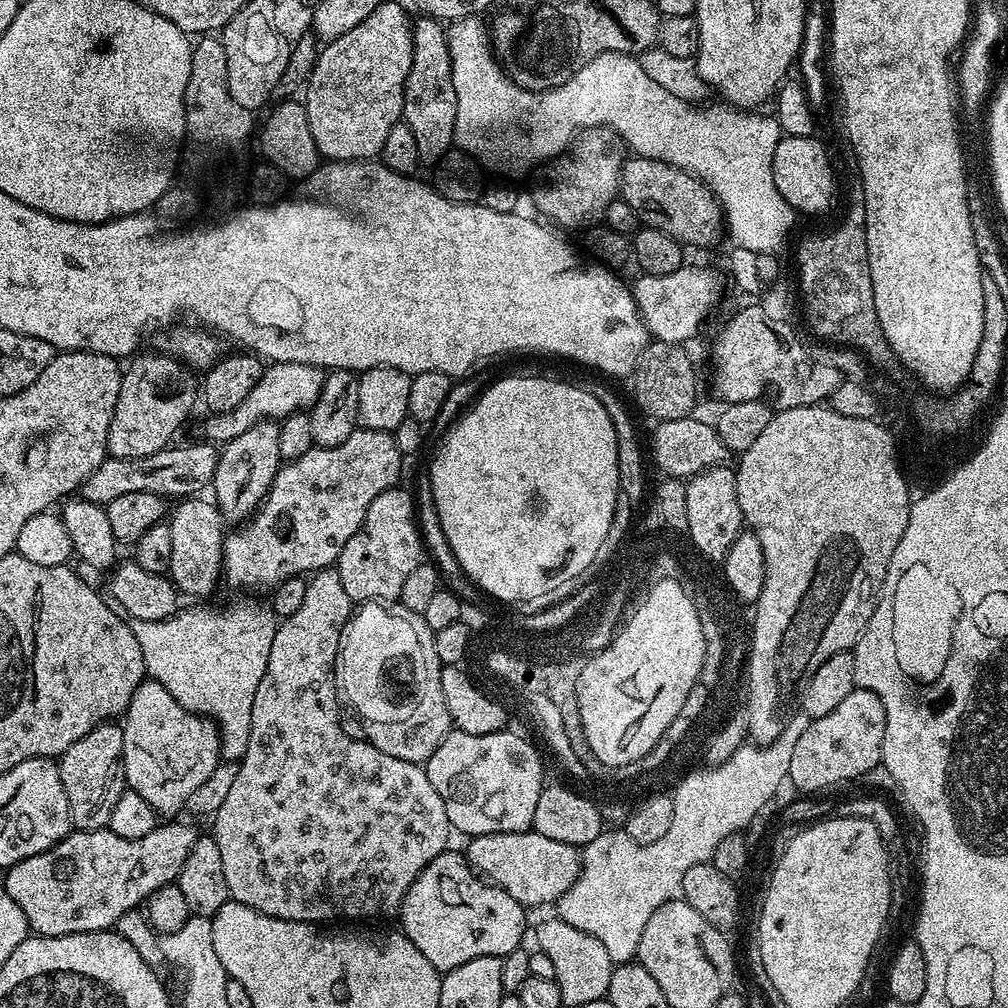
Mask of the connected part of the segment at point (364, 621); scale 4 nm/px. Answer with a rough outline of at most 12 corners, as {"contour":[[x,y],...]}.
{"contour":[[353,611],[343,703],[404,728],[382,754],[427,765],[453,731],[436,637],[419,612]]}

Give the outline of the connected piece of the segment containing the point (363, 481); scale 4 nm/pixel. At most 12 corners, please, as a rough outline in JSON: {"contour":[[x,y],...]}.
{"contour":[[393,433],[281,463],[224,537],[223,583],[333,567],[401,483]]}

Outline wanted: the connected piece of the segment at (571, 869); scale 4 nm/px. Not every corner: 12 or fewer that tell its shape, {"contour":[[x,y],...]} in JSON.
{"contour":[[482,834],[466,859],[518,903],[555,905],[578,878],[577,845]]}

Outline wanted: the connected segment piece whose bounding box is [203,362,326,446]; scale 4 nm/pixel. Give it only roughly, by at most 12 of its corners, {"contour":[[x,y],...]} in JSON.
{"contour":[[269,363],[234,410],[205,415],[223,446],[260,420],[311,409],[325,369]]}

